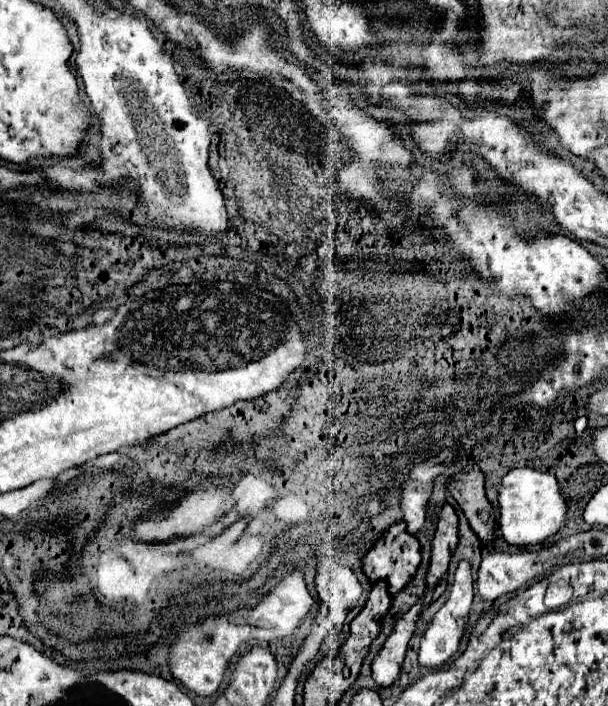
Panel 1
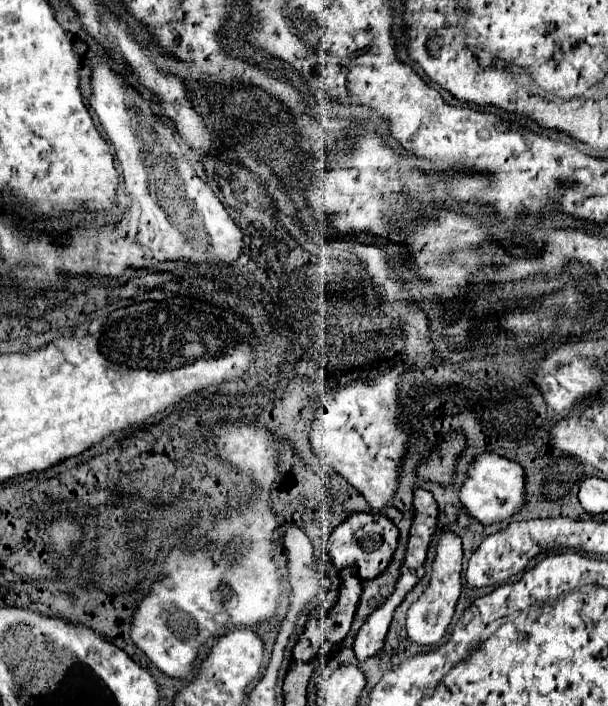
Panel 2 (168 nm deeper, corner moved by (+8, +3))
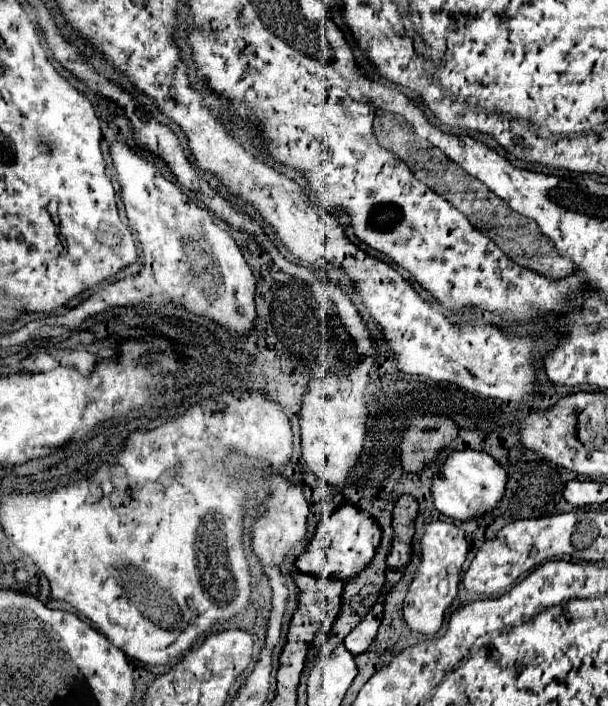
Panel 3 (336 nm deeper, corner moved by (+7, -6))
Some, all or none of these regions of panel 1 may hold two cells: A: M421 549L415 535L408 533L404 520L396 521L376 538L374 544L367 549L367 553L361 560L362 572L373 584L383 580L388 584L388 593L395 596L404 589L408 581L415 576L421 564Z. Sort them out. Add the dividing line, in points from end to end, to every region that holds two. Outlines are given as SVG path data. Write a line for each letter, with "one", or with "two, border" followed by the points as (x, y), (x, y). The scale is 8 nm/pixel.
A: one

